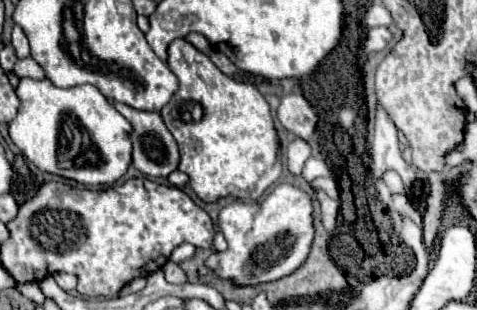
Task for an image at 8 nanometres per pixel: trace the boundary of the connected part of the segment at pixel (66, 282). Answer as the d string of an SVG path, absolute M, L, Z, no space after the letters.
M56 273L54 279L56 279L56 283L58 283L62 289L66 289L66 291L76 289L76 283L78 283L78 279L76 279L74 275L68 275L68 273Z

